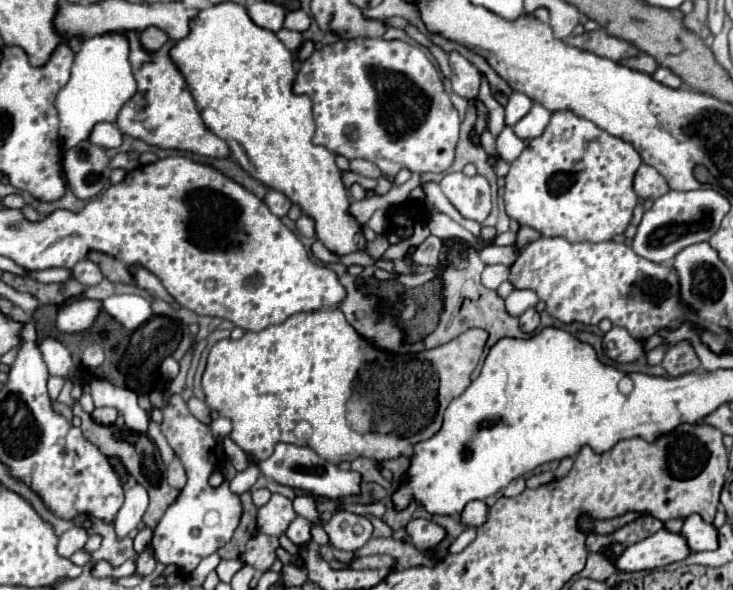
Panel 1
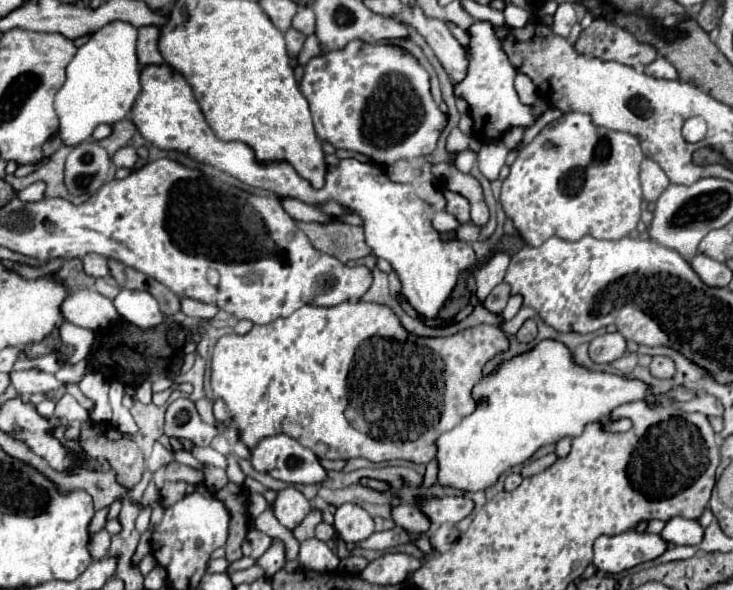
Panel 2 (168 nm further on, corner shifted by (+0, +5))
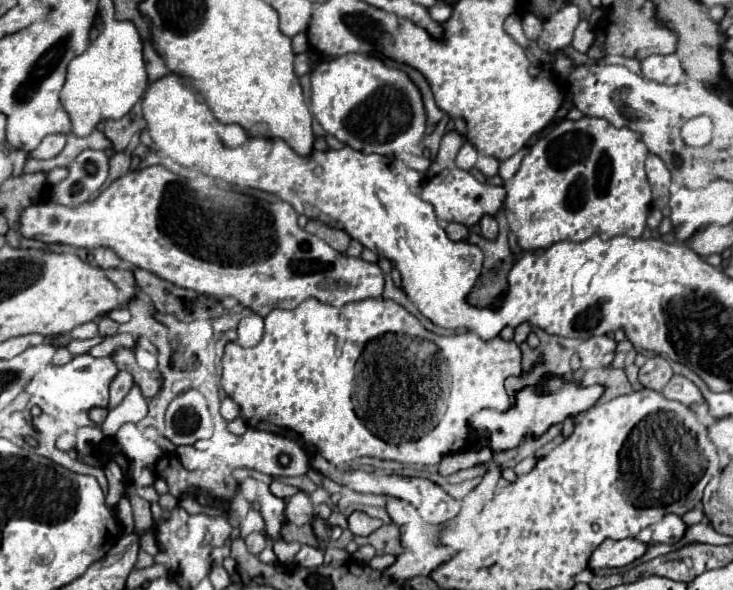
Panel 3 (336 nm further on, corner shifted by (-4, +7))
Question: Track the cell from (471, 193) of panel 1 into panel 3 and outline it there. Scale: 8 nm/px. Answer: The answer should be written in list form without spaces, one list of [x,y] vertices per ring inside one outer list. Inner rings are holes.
[[[484,216],[480,220],[480,230],[482,230],[482,236],[486,240],[494,240],[496,234],[498,234],[498,224],[496,224],[496,220],[492,216]]]

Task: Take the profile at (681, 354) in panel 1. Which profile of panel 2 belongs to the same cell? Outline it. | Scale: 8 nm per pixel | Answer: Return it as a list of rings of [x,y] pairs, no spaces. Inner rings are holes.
[[[654,356],[652,364],[650,364],[650,372],[656,378],[672,378],[676,374],[674,360],[670,356]]]

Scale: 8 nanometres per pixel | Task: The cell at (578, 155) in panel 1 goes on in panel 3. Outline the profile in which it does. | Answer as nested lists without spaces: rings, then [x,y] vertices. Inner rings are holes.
[[[582,118],[582,120],[562,120],[556,124],[546,138],[540,138],[530,152],[524,156],[520,170],[504,182],[508,196],[504,212],[510,230],[518,238],[522,252],[546,250],[556,242],[584,242],[598,234],[602,240],[626,234],[640,238],[646,228],[646,216],[650,210],[650,184],[644,172],[644,160],[648,148],[630,128],[614,128],[602,118]]]

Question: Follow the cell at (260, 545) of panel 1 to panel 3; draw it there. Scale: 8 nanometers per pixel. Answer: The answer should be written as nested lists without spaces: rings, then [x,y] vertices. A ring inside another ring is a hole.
[[[252,532],[252,534],[248,534],[248,536],[244,538],[244,542],[246,542],[250,554],[260,554],[260,552],[268,546],[268,540],[266,540],[260,532]]]

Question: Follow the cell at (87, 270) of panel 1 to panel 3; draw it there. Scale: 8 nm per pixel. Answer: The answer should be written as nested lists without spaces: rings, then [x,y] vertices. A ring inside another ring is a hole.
[[[98,248],[98,250],[94,250],[94,262],[100,268],[118,268],[122,264],[122,260],[110,248]]]

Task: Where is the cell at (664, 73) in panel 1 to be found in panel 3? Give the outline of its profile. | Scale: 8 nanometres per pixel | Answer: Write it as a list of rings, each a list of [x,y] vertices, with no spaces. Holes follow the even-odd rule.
[[[676,54],[668,56],[648,56],[640,62],[642,74],[648,80],[660,82],[660,84],[678,84],[684,80],[684,70],[676,58]]]

